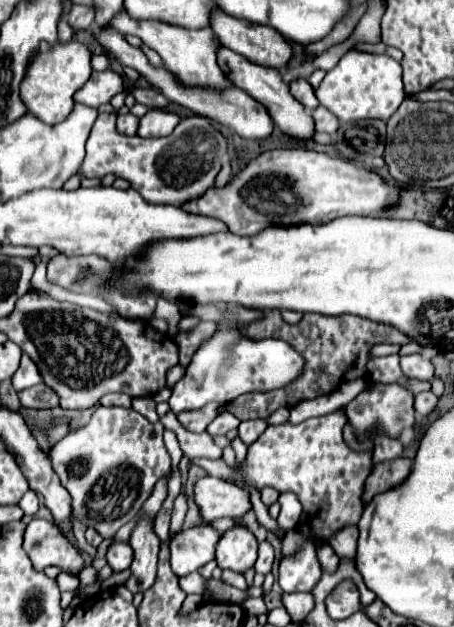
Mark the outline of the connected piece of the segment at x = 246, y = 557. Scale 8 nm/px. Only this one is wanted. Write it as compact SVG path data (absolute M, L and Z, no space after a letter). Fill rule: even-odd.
M240 523L228 529L216 547L216 561L220 569L232 569L236 573L244 573L256 561L258 541L256 537Z

